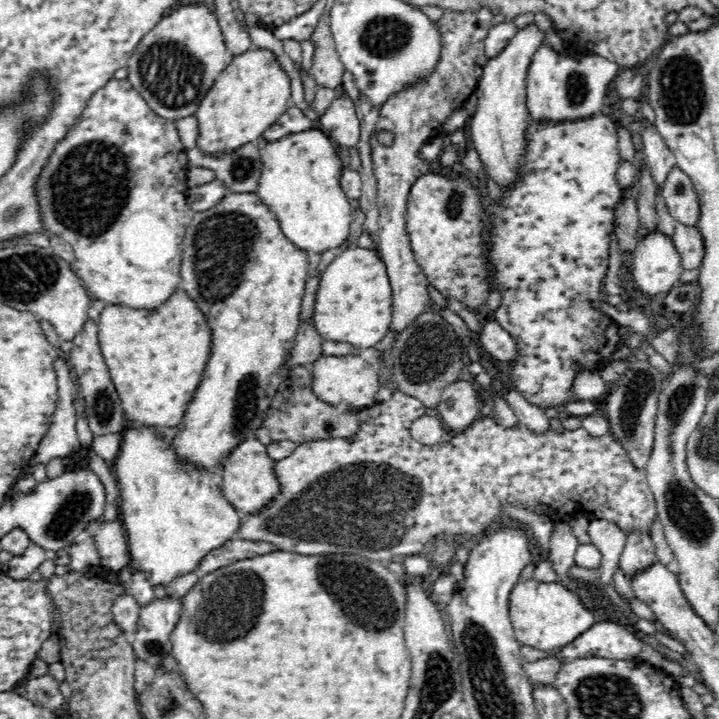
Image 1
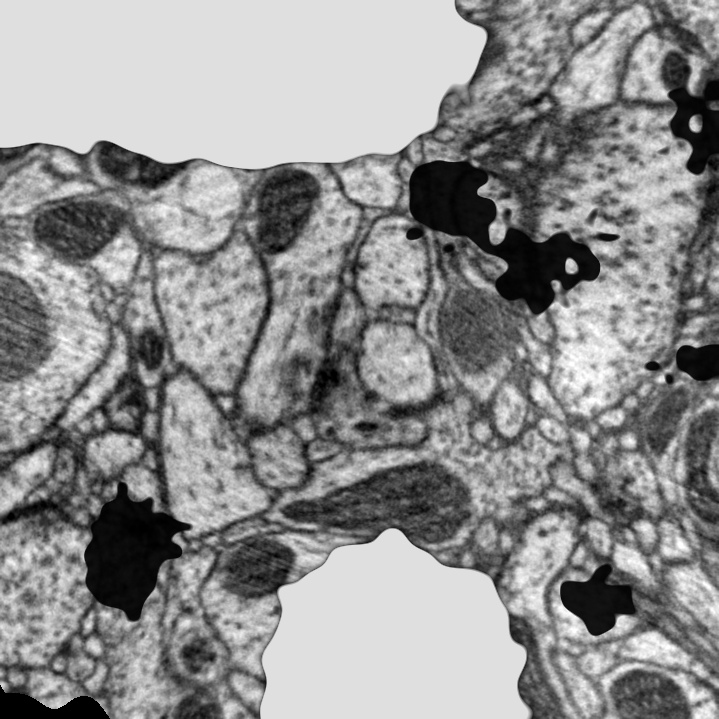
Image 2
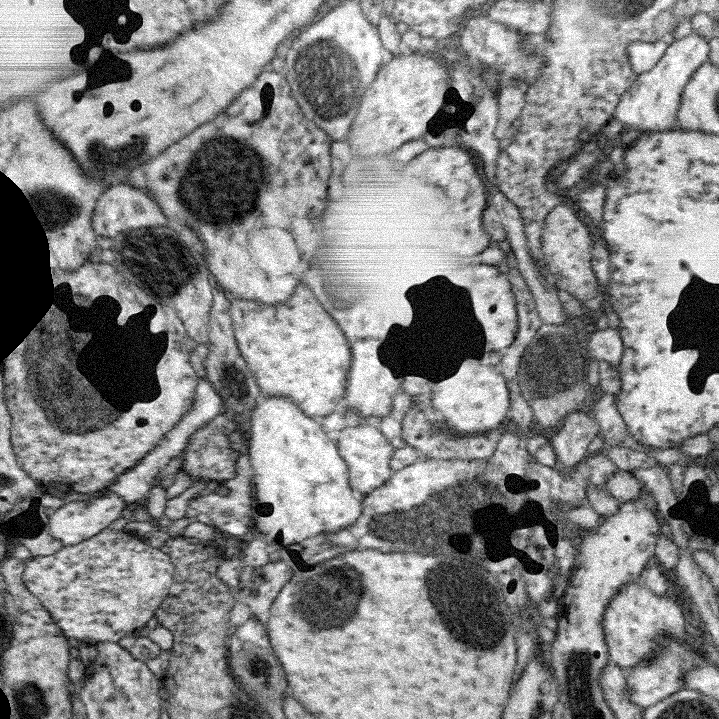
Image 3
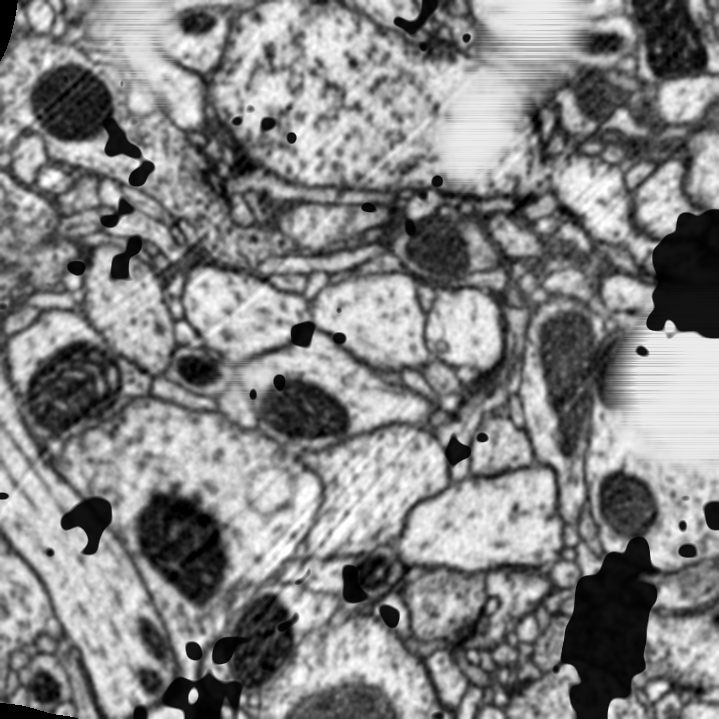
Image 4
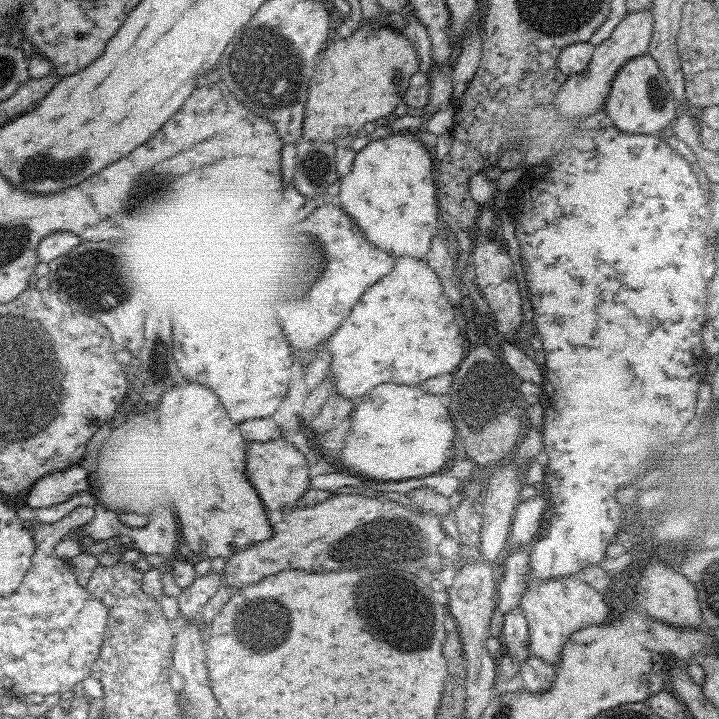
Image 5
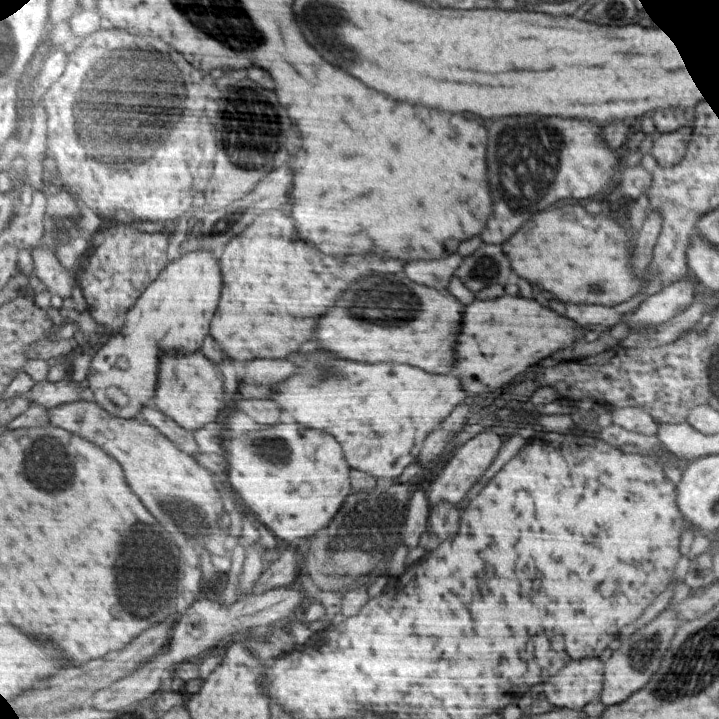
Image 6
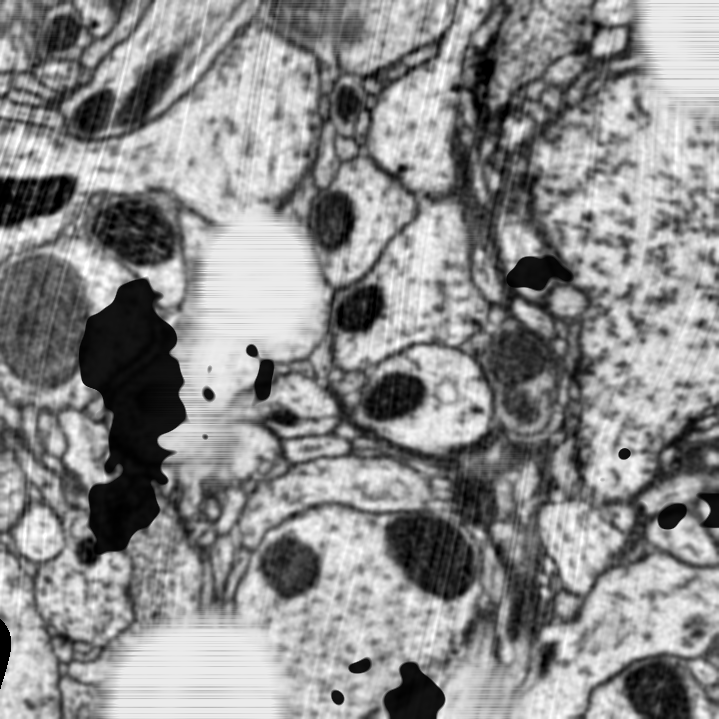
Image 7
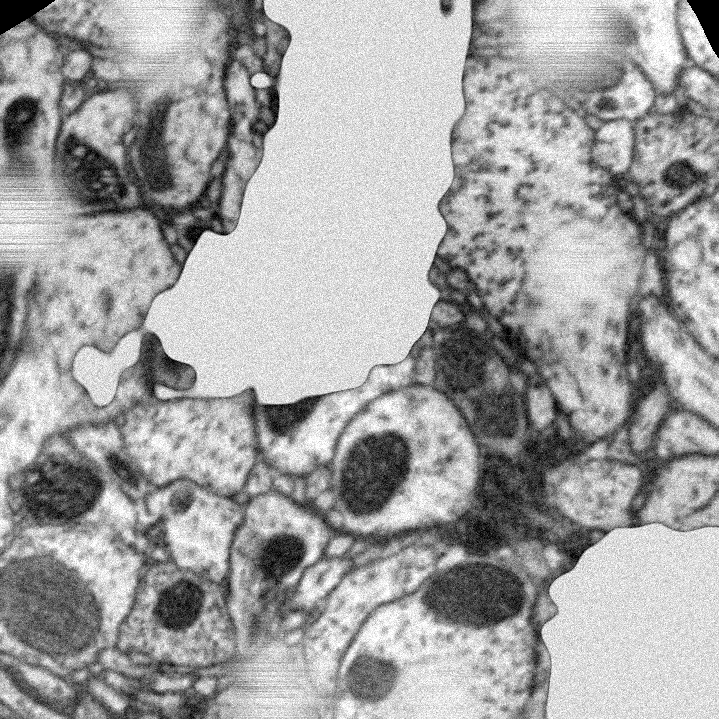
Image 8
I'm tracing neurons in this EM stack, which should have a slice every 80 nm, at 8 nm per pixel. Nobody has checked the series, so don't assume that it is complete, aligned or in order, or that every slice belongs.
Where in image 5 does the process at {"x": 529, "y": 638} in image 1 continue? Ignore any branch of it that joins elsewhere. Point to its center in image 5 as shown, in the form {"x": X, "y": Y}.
{"x": 555, "y": 610}

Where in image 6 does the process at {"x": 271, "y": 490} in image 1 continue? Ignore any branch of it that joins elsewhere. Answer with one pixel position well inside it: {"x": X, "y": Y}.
{"x": 190, "y": 392}

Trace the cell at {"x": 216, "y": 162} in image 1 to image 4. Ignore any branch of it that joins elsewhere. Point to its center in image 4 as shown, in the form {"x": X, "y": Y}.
{"x": 196, "y": 370}

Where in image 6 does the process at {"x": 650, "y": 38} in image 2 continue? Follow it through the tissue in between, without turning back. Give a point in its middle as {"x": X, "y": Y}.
{"x": 712, "y": 489}

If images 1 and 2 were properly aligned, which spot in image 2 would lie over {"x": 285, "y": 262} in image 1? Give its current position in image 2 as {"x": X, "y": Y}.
{"x": 338, "y": 218}

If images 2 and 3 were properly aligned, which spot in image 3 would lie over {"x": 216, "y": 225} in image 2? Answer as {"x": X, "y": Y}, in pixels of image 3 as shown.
{"x": 279, "y": 286}

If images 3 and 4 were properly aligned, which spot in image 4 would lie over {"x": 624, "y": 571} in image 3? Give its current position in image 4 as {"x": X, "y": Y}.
{"x": 629, "y": 204}

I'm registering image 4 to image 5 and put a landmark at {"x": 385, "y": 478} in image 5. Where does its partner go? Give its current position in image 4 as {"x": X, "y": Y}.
{"x": 511, "y": 350}

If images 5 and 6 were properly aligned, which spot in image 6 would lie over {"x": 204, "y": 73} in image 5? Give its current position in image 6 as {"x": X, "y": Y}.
{"x": 478, "y": 109}

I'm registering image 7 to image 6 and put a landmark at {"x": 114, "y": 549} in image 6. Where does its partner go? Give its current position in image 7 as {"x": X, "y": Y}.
{"x": 398, "y": 569}

